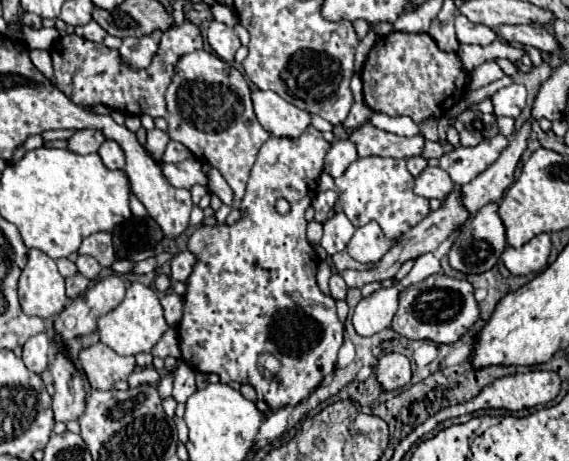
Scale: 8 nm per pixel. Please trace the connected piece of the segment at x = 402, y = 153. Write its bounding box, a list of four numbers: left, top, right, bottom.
[349,125,425,159]

